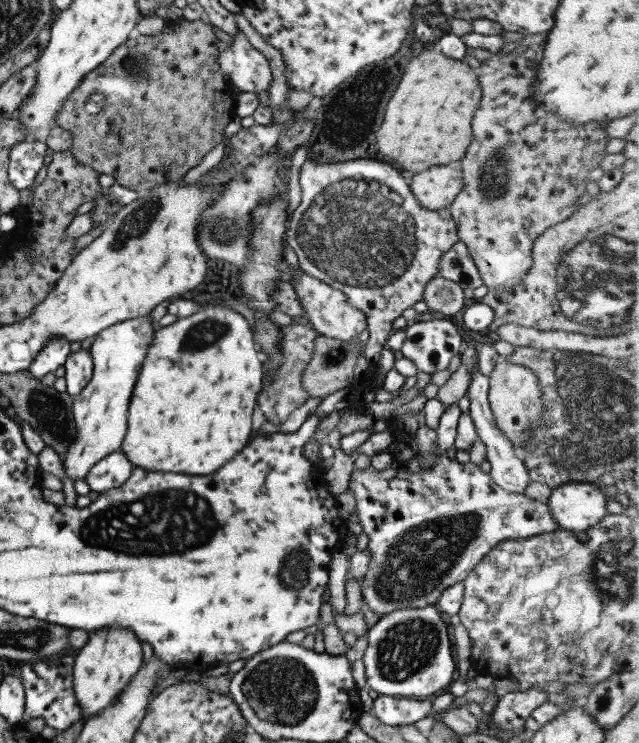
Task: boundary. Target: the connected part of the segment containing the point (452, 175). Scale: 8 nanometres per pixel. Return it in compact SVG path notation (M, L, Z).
M431 166L414 173L409 184L417 202L429 210L447 208L462 189L462 172L451 166Z

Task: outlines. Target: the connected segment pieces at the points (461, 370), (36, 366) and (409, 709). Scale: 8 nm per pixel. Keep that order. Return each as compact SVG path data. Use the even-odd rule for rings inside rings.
M465 348L460 355L459 368L450 374L449 380L439 387L436 399L439 400L443 408L456 403L467 393L471 377L473 377L473 366L477 363L477 352L471 348Z
M51 338L49 344L33 357L27 370L29 376L42 381L47 374L55 372L57 368L64 365L70 353L69 346L70 344L67 344L63 338Z
M373 695L370 713L385 725L413 724L430 714L432 699Z

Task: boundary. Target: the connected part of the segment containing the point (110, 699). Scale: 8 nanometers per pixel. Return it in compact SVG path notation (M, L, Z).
M97 629L89 632L87 642L75 651L72 666L72 689L80 706L81 720L85 722L114 703L141 663L141 644L129 629Z

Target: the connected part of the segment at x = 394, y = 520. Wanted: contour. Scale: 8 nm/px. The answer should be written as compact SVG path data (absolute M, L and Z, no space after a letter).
M425 424L418 425L413 438L419 443L419 454L421 455L421 458L436 459L434 465L430 466L428 470L419 469L417 472L411 472L407 470L400 471L394 466L387 469L385 468L382 470L376 470L373 469L371 465L369 465L363 470L354 468L351 471L350 479L348 482L348 489L353 491L355 498L354 510L357 513L362 531L365 532L365 534L368 536L368 543L366 548L368 550L370 561L368 564L368 569L365 571L363 578L359 581L360 593L363 602L367 604L367 608L381 615L399 609L423 608L427 605L435 606L436 600L438 599L440 593L443 592L445 588L449 588L449 586L457 584L457 582L463 582L462 580L467 576L467 573L470 572L472 566L481 561L482 558L486 556L487 552L489 552L493 546L497 545L498 542L514 538L527 538L531 536L534 537L535 535L548 533L558 528L556 522L551 516L549 507L546 504L533 500L523 493L515 494L507 492L500 486L497 486L487 473L482 472L479 469L478 464L471 463L470 461L467 461L465 464L459 464L455 460L450 460L445 453L437 451L437 445L435 445L435 442L437 442L435 431L429 429Z

